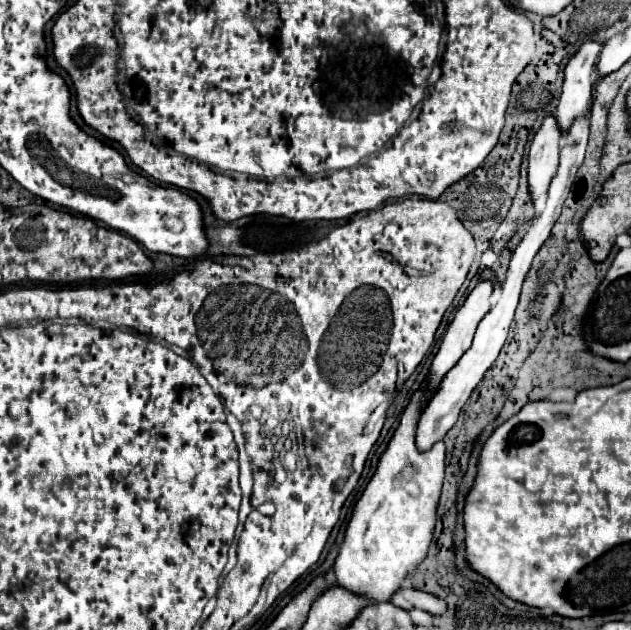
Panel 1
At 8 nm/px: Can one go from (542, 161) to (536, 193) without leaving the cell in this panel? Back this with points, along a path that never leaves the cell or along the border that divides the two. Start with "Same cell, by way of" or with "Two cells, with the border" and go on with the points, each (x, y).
Same cell, by way of (540, 177)

